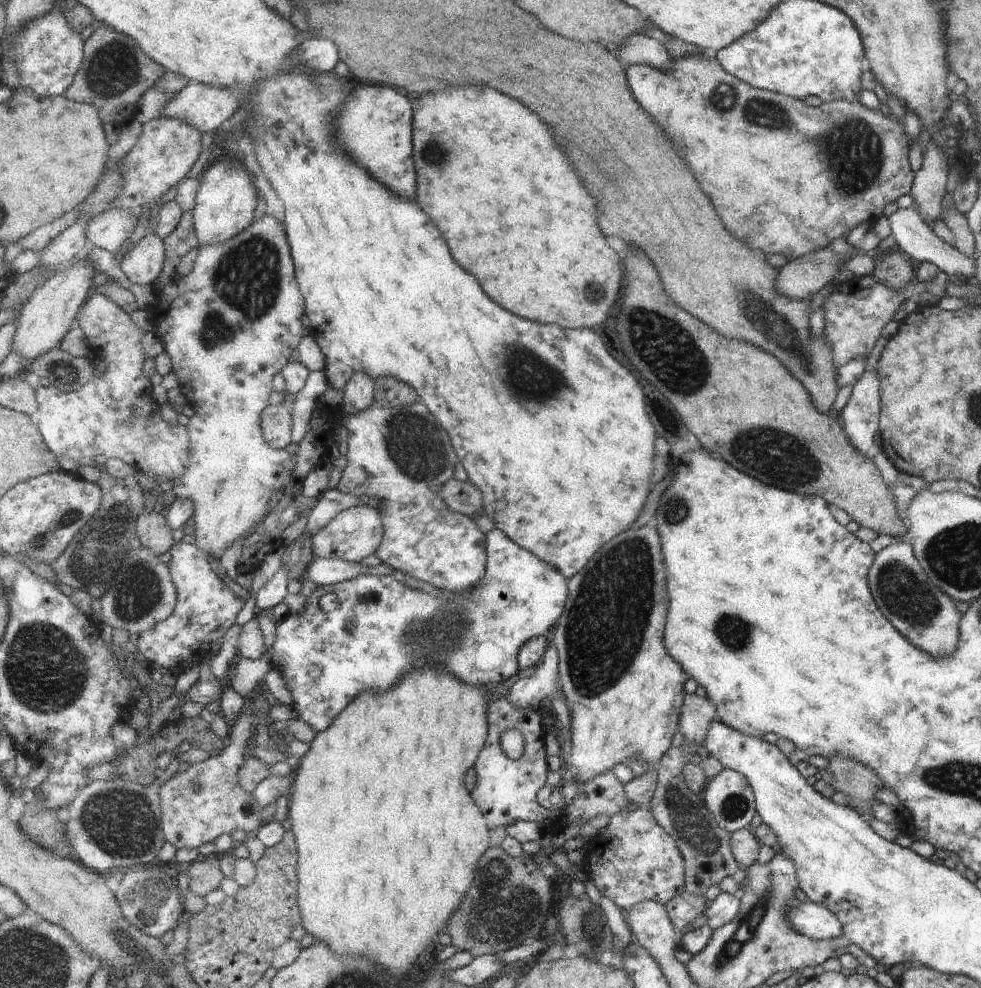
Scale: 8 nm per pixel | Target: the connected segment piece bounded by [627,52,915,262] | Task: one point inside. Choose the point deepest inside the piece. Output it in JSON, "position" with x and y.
{"position":[756,152]}

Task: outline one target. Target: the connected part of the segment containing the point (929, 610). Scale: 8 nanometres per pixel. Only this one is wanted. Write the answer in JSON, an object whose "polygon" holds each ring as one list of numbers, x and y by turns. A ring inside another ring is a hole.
{"polygon":[[899,539,875,553,868,584,878,608,908,642,932,656,946,656,948,652,954,652,961,614,955,601,928,580,908,541]]}

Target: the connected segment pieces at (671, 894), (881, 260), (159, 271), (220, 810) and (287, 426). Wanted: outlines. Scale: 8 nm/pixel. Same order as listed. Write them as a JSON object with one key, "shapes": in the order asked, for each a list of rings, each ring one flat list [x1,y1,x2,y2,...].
{"shapes":[[[642,807,638,810,626,809,616,814,611,818,608,826,598,835,604,840,599,842,598,837,597,841,595,837,589,839,584,850,585,858,582,867,591,875,591,879,596,882,600,892,606,898,614,900,626,914,644,901,655,900,667,906,672,900,682,896,687,891,687,860,680,848,679,841,660,824,651,807]],[[885,252,876,255,877,262,873,272,874,279,894,290,902,290,915,279,911,262,904,258,902,252]],[[149,230,146,236,126,254,123,272,130,281,141,285,155,285,163,274,168,260,165,239]],[[242,712,233,722,231,743,223,752,192,765,192,768,180,772,162,785,160,794,163,800,164,832,167,833,167,840,178,850,188,849,195,854,204,844,216,845,224,834,232,836,232,832,236,830,255,837,264,824,270,824,274,820,262,818,264,806,240,784,240,770,250,752,253,718,253,714]],[[289,394,284,403,271,405,264,410,262,416,264,436,278,450,292,444,292,434,294,434,292,406,294,404,296,404,296,395]]]}

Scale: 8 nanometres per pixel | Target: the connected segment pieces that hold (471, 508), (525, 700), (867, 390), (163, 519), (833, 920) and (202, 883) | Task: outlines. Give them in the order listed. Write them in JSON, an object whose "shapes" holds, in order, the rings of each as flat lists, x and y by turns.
{"shapes":[[[454,477,444,486,440,496,452,510,468,516,474,517,484,510,484,493,472,481,464,482]],[[550,646,537,673,513,684,508,700,520,708,537,708,542,698,558,698,564,692,560,662,560,651,556,646]],[[876,369,863,372,852,385,849,401,839,414,846,438,862,456,870,456,874,438,879,431,880,380]],[[159,507,143,514,138,522,138,537,142,544,154,550,158,556,171,552,178,542,174,537,175,532,168,522,166,512,160,510]],[[798,899,796,906,788,906,786,918,796,932,812,940,832,940,843,934,836,915,810,899]],[[215,854,206,858,194,858,187,870,191,878,190,887,200,896,208,896,210,892,222,889,225,872,222,870,220,858]]]}

